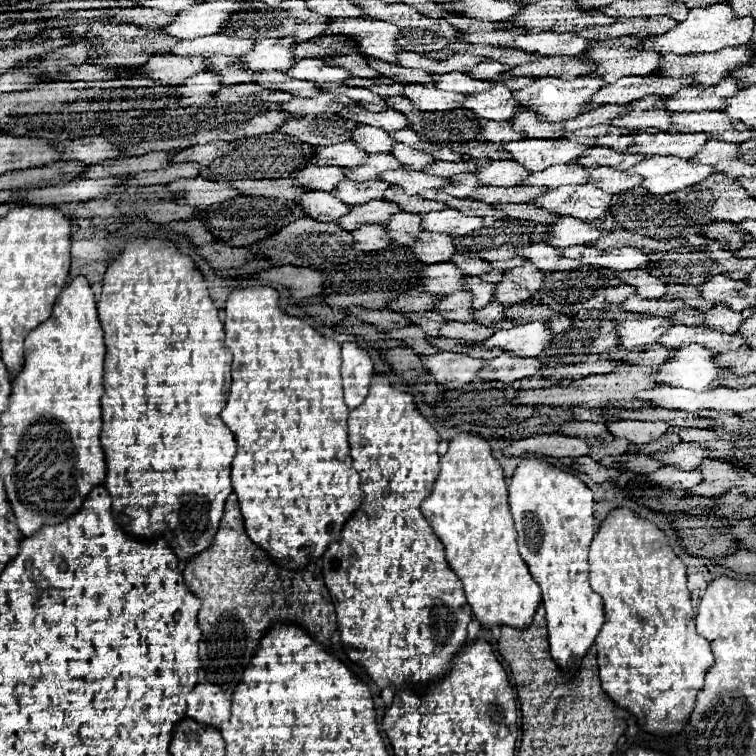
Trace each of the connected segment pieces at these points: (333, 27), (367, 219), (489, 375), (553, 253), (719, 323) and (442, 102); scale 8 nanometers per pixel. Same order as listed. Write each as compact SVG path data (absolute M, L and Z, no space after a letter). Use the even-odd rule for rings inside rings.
M344 18L344 20L332 20L326 34L340 32L344 36L356 38L358 46L362 46L362 52L370 58L378 58L384 62L396 62L398 60L398 36L402 34L400 28L392 26L384 20L364 20L364 18Z
M372 200L366 204L354 206L350 214L346 214L338 220L338 224L352 232L364 224L384 224L398 212L400 210L396 208L396 204L392 204L388 200Z
M504 352L502 356L490 360L482 368L478 380L502 380L502 382L512 384L516 380L538 374L542 366L544 366L544 362L540 356L522 358L522 356L512 356L512 352Z
M530 244L518 250L518 254L526 256L530 262L534 262L536 268L544 272L556 272L556 270L576 270L580 268L580 260L572 260L566 256L560 256L558 248L552 248L550 244Z
M718 304L718 306L714 306L712 310L706 312L704 324L710 326L710 328L716 328L720 332L732 334L740 328L744 318L746 318L746 312L732 312L732 308L724 308L722 304Z
M408 84L404 96L410 98L420 110L452 110L468 98L466 94L446 92L430 84Z

